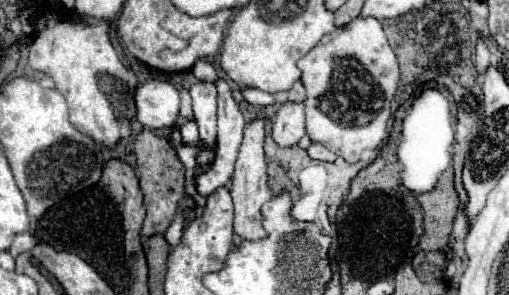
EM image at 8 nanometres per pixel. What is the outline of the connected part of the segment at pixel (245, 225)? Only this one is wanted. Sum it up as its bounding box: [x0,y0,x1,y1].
[231,117,275,241]

